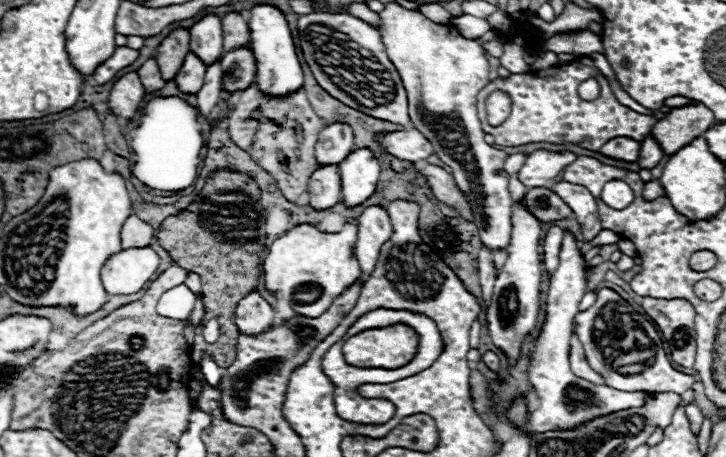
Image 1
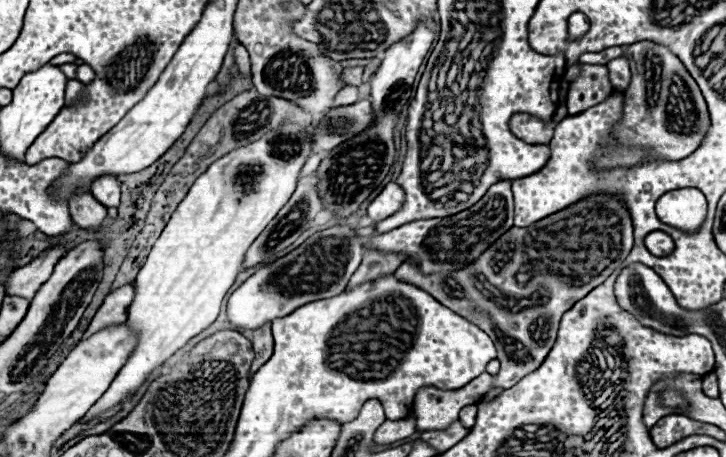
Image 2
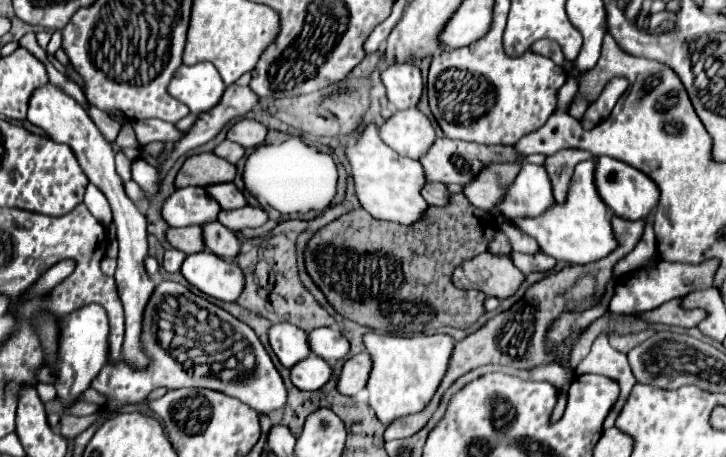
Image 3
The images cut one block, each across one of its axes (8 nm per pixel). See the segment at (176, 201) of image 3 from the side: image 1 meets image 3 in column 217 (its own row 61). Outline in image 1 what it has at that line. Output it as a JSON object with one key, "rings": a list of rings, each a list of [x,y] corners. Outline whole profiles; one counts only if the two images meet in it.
{"rings":[[[214,14],[204,16],[190,28],[190,50],[198,58],[202,58],[204,66],[210,66],[212,62],[218,62],[222,58],[222,40],[222,24]]]}

